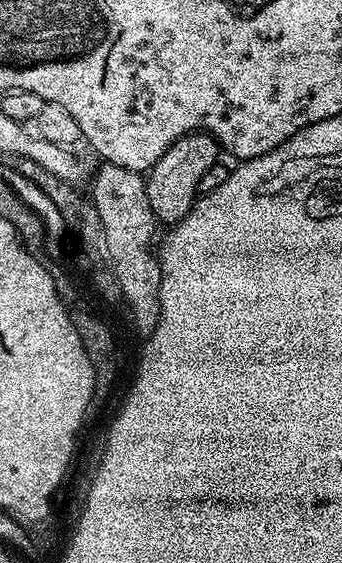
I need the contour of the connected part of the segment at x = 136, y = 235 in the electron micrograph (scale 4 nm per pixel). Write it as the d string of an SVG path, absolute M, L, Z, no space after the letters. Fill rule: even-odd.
M103 163L100 171L96 173L95 180L91 183L89 198L94 203L97 214L101 219L101 226L105 231L106 244L108 246L106 258L109 260L109 268L121 287L121 293L125 301L133 311L135 319L134 330L139 330L143 337L151 335L161 317L161 269L156 252L151 251L151 242L155 239L155 227L157 220L153 209L149 205L149 193L147 192L146 178L138 171L130 171L121 165Z

